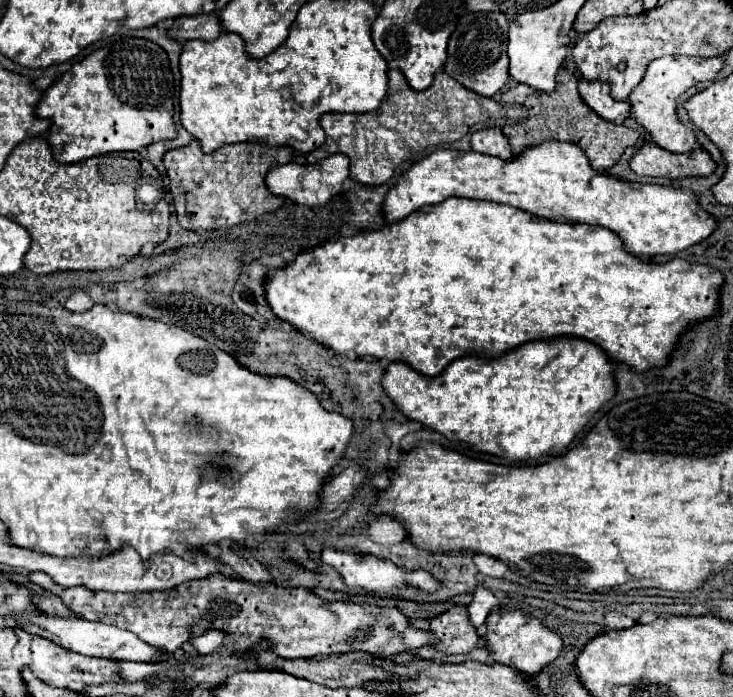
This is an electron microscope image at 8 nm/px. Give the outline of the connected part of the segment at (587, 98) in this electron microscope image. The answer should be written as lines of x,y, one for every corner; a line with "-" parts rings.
580,79
578,93
580,93
582,101
592,111
596,111
596,115
600,115
606,121
622,123
630,115
630,103
628,101
614,101
610,97
610,87
604,81

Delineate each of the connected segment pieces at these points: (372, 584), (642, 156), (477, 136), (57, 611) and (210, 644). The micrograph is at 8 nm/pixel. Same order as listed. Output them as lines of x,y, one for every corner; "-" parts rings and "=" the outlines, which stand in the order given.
326,547
322,551
322,561
326,565
332,565
342,575
342,579
348,587
364,587
364,589
368,589
372,593
380,593
380,595
384,595
384,593
394,595
404,585
412,585
424,593
432,593
438,587
438,581
434,577
430,577
430,573
426,573
426,571
406,571
406,569
396,567
390,561
380,561
376,557
362,557
352,551
334,551
334,549
=
650,141
644,143
634,153
634,157
630,159
630,169
636,175
678,179
678,177
706,177
716,169
716,163
704,149
696,149
688,155
672,155
=
500,127
476,131
472,135
472,141
470,143
472,143
472,151
484,153
484,155
492,155
492,157
498,157
498,159
504,159
504,161
510,161
512,159
510,143
504,137
504,133
502,133
=
38,591
38,593
34,593
32,603
34,603
40,611
44,611
44,613
48,613
48,615
76,617
76,615
72,615
72,613
64,607
64,603
62,603
62,599
60,599
60,597
56,597
56,595
48,593
48,591
=
206,631
206,635
200,635
192,641
192,645
200,651
200,653
212,653
220,647
222,641
222,633
216,631
216,635
212,635
212,631

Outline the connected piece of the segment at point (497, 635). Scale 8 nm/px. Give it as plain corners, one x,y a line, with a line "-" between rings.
496,607
488,619
486,619
486,635
484,635
486,647
492,651
492,657
496,663
508,665
524,675
536,675
546,665
550,665
562,649
562,639
554,631
546,631
546,627
534,619
524,615
522,611
508,611

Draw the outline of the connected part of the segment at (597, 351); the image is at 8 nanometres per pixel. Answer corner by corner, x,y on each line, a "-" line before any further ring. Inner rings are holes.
568,337
542,343
526,343
494,361
462,357
452,361
436,377
420,375
406,363
394,361
386,367
382,387
408,419
420,421
422,425
436,433
442,433
444,437
454,435
478,453
490,453
508,461
536,459
550,449
564,451
570,441
574,441
576,433
584,429
590,417
616,393
612,365
604,351
588,341

